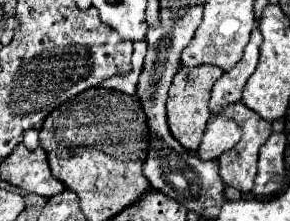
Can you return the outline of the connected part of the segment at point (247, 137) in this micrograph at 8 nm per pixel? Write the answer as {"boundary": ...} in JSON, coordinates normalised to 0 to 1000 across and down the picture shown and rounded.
{"boundary":[[[803,466],[803,475],[783,475],[769,502],[762,502],[762,529],[790,529],[803,548],[817,548],[831,566],[831,638],[790,674],[790,692],[769,692],[748,729],[755,729],[755,783],[762,783],[762,810],[776,819],[776,837],[797,837],[810,855],[824,855],[831,873],[866,873],[872,855],[872,810],[879,810],[879,783],[886,783],[886,692],[893,692],[893,665],[921,638],[921,620],[941,602],[934,584],[934,557],[886,529],[886,511],[872,511],[859,484],[845,484],[838,466]]]}

